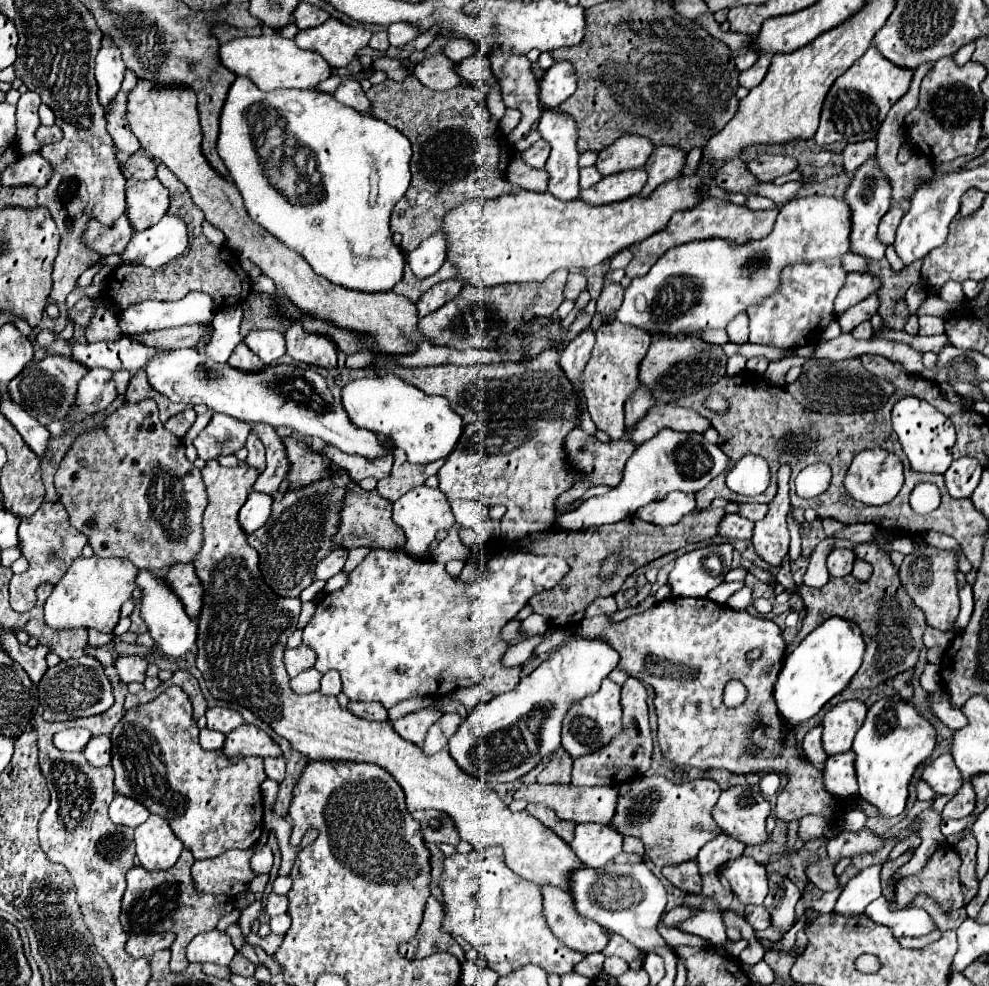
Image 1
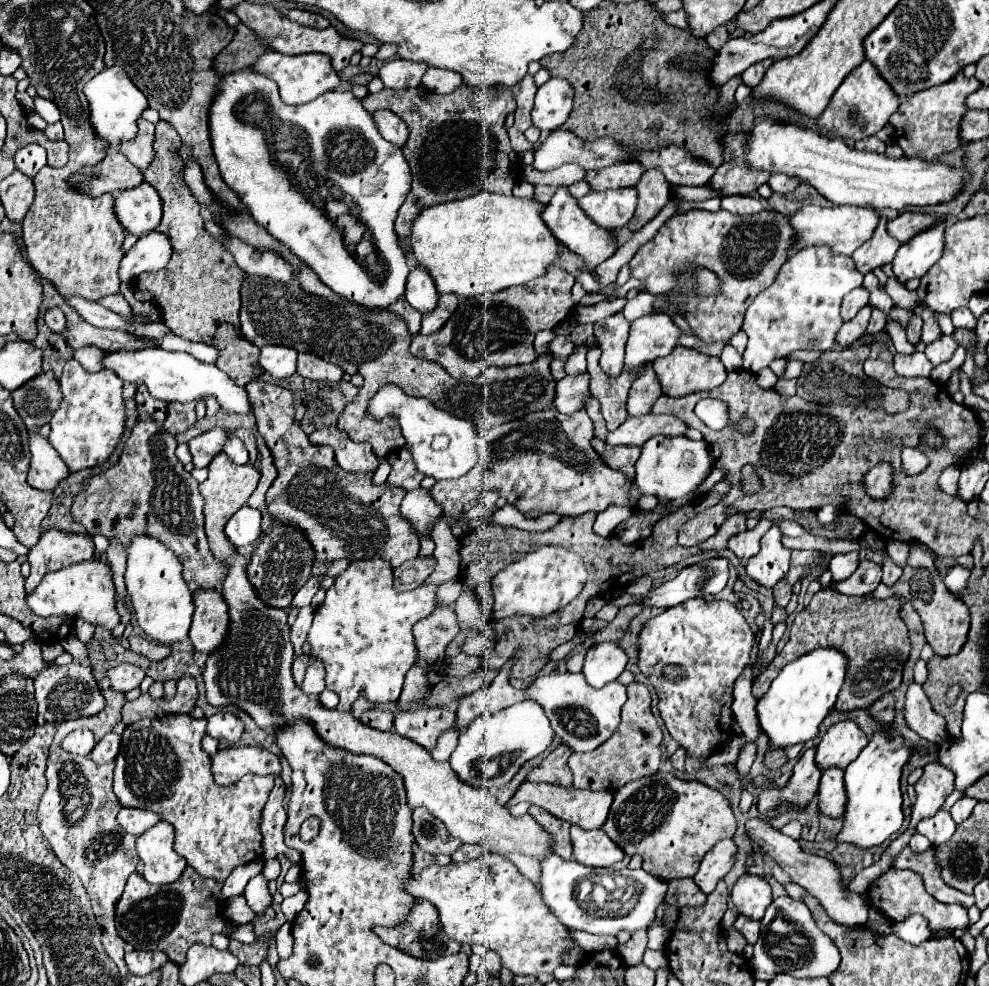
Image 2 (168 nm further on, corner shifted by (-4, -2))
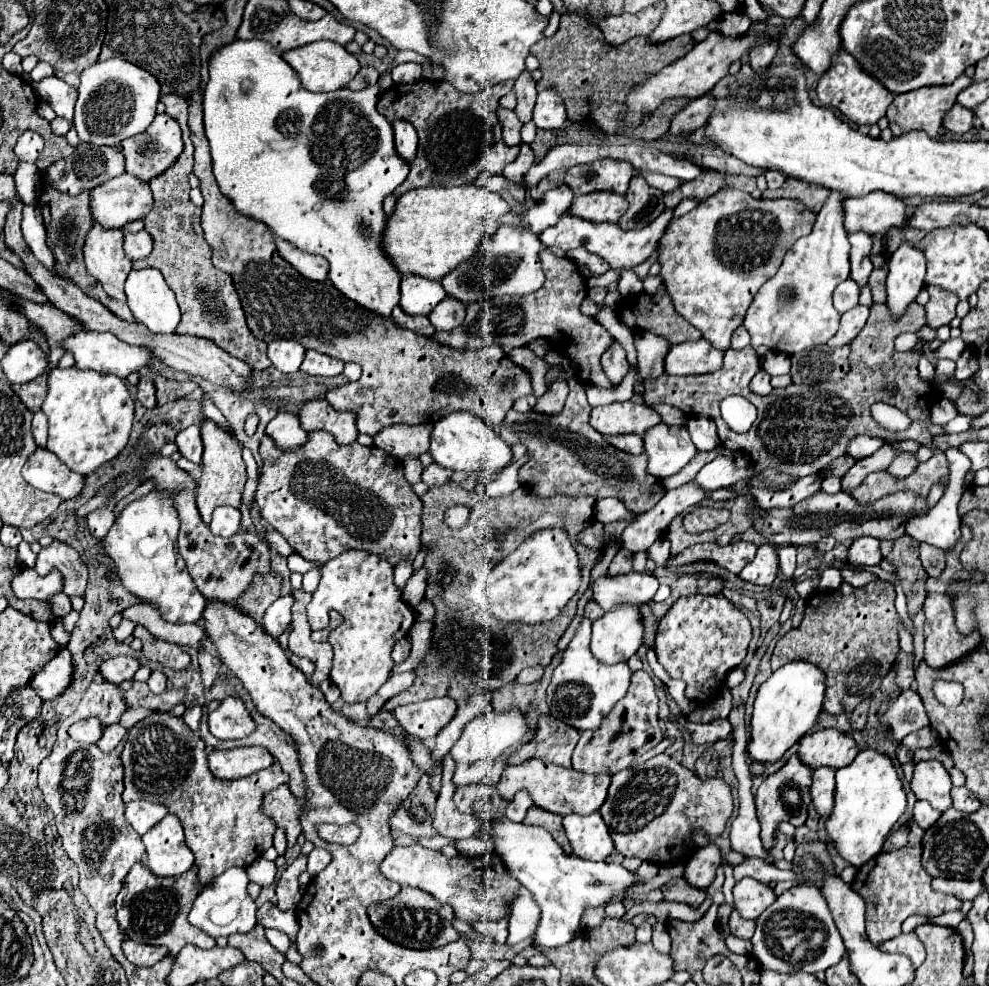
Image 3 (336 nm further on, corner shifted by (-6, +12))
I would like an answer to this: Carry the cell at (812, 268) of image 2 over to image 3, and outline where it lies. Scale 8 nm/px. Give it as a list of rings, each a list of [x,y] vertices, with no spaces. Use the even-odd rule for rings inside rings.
[[[831,192],[825,200],[825,206],[817,214],[817,222],[813,226],[813,232],[799,238],[789,252],[783,258],[783,264],[779,272],[761,286],[759,294],[753,298],[743,326],[751,334],[751,346],[767,346],[771,350],[783,352],[787,356],[793,356],[803,350],[817,348],[825,344],[839,328],[841,314],[831,304],[831,294],[837,288],[839,282],[849,278],[849,242],[847,242],[847,230],[843,226],[843,196],[837,192]]]

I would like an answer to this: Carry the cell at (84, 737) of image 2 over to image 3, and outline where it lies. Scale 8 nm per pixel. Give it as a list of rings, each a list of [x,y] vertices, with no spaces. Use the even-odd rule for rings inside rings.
[[[97,718],[79,720],[69,728],[69,736],[75,742],[83,742],[83,744],[95,744],[101,738],[101,734],[103,734],[103,726]]]

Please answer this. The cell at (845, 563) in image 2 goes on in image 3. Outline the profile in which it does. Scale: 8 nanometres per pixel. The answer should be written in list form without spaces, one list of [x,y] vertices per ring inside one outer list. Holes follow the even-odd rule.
[[[871,536],[857,538],[849,546],[847,554],[851,564],[863,564],[863,566],[877,566],[881,562],[881,552],[879,552],[879,540]]]

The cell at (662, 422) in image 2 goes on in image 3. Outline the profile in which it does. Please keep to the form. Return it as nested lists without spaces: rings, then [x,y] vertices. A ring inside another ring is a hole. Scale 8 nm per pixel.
[[[615,402],[591,410],[589,424],[603,436],[617,434],[643,434],[661,422],[661,416],[647,406],[633,402]]]

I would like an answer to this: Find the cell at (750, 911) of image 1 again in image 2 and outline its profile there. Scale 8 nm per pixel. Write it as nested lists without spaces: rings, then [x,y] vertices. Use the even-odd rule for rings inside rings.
[[[739,916],[735,920],[735,928],[747,938],[749,944],[755,944],[759,938],[759,930],[761,930],[761,922],[757,920],[747,920],[747,916]]]

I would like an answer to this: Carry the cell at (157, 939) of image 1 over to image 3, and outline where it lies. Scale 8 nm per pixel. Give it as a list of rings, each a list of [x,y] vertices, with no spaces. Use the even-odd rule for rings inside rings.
[[[127,940],[123,942],[123,954],[131,964],[149,968],[167,956],[167,948],[165,946],[147,946],[147,944],[137,944],[133,940]]]

